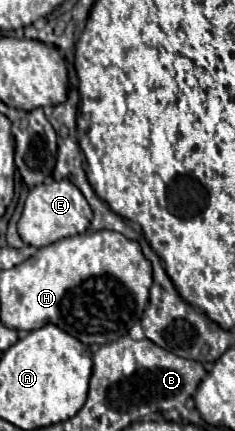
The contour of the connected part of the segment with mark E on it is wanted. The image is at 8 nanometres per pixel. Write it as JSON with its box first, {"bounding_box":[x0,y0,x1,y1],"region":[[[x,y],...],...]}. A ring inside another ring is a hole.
{"bounding_box":[18,180,92,248],"region":[[[52,180],[40,186],[34,186],[30,190],[24,204],[22,218],[18,222],[18,234],[26,244],[42,248],[56,240],[86,232],[86,228],[90,226],[90,220],[92,220],[92,210],[86,198],[82,196],[82,192],[70,180],[60,180],[60,182]]]}

